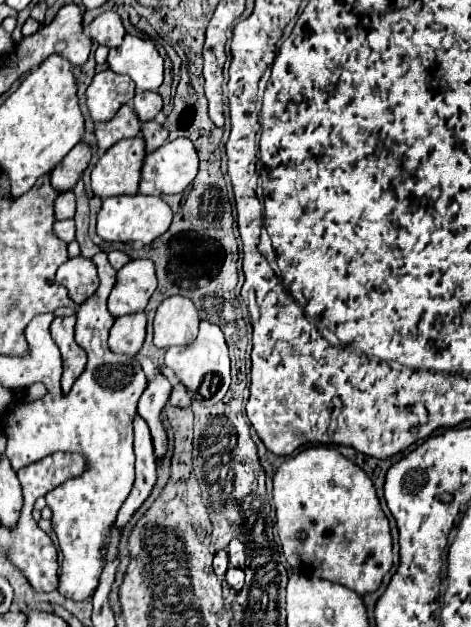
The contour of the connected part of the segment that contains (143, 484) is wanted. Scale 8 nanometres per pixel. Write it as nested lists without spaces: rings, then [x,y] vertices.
[[[135,415],[133,429],[135,429],[135,457],[137,457],[135,459],[135,483],[133,483],[129,497],[125,499],[125,503],[119,509],[117,527],[123,527],[131,519],[133,511],[147,499],[151,487],[155,485],[155,477],[157,477],[155,475],[157,463],[155,463],[151,431],[141,415]]]

